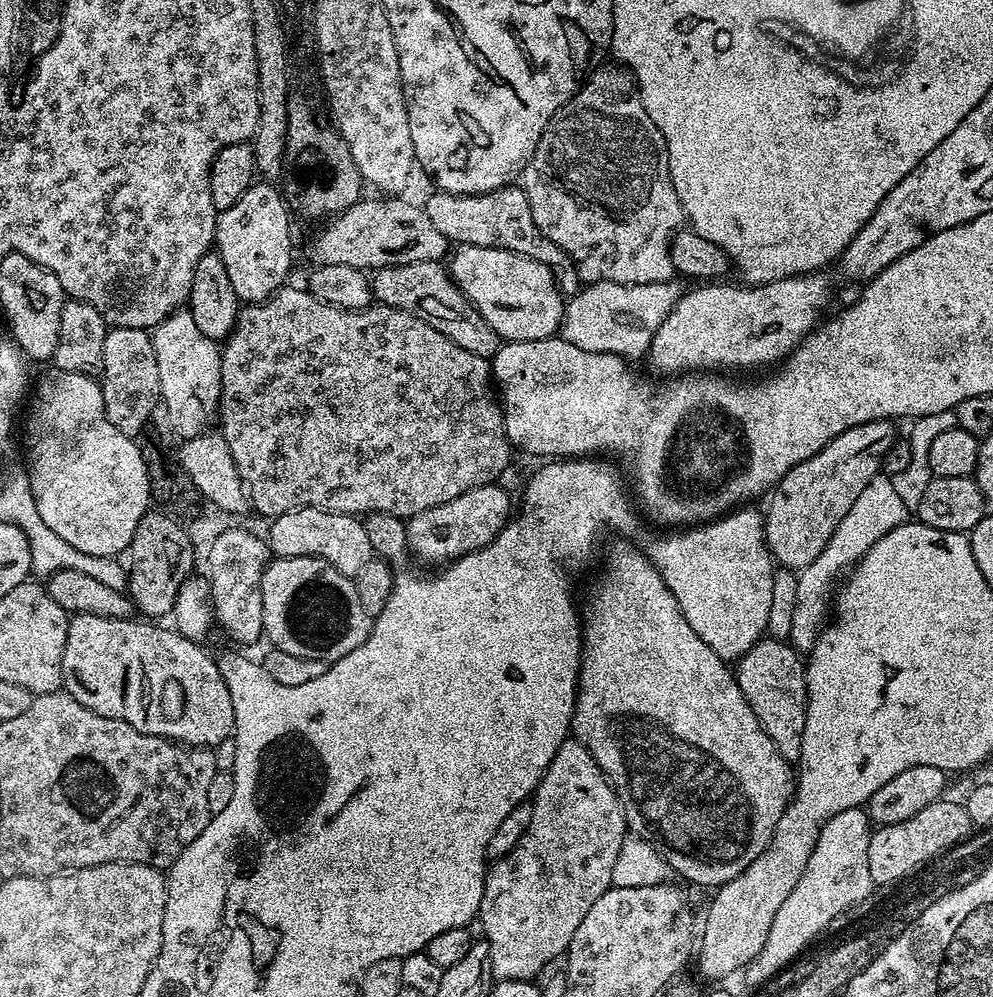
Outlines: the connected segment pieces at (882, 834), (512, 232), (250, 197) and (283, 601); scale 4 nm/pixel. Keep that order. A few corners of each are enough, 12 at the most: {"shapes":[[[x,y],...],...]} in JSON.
{"shapes":[[[959,799],[879,825],[868,847],[873,885],[973,835]],[[523,187],[439,190],[428,217],[453,245],[496,247],[550,268],[563,297],[582,281],[540,233]],[[253,182],[216,218],[215,251],[245,305],[285,287],[290,209]],[[317,556],[262,574],[263,635],[337,660],[372,629],[355,579]]]}

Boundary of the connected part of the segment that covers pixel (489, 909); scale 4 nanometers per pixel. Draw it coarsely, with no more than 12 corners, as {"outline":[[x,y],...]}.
{"outline":[[558,746],[526,834],[482,880],[496,980],[567,953],[612,887],[624,811]]}

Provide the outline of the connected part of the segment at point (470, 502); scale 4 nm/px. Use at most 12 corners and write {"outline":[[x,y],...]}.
{"outline":[[483,484],[406,520],[409,553],[443,566],[486,546],[514,500]]}

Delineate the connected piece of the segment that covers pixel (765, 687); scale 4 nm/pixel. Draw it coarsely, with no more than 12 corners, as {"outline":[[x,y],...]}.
{"outline":[[791,643],[735,661],[754,718],[789,762],[802,754],[808,687]]}

